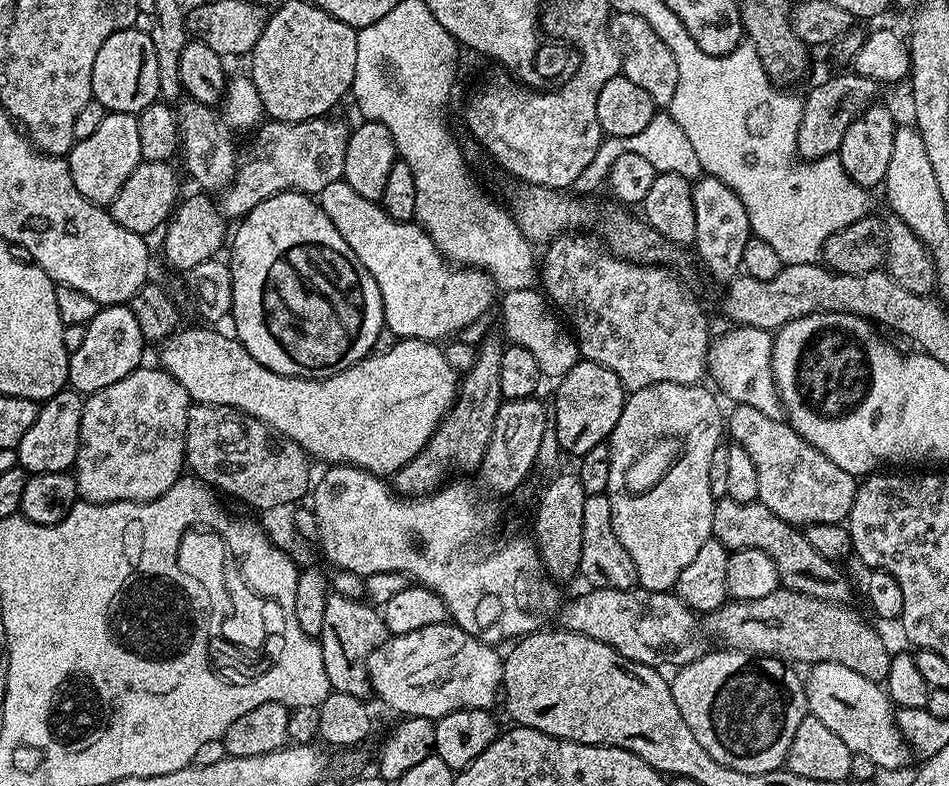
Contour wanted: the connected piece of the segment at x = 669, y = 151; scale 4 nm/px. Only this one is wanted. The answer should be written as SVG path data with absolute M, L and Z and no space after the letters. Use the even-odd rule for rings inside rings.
M660 110L657 111L654 118L650 118L649 124L639 134L609 136L601 139L594 158L590 158L590 163L584 167L582 174L574 178L571 191L576 194L584 194L580 192L592 192L599 184L601 187L608 179L608 168L614 164L614 158L618 158L621 154L639 154L640 157L646 158L646 162L650 162L650 166L654 166L657 173L682 174L682 178L690 181L695 181L702 172L698 154L694 154L694 146L690 146L690 141L682 131L682 126L674 122L674 118L667 110Z

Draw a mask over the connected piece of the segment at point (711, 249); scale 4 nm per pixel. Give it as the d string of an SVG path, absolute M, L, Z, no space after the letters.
M719 175L699 177L693 183L692 197L695 214L694 250L697 250L703 266L716 281L729 283L741 269L744 245L751 237L749 216L741 199L720 180Z

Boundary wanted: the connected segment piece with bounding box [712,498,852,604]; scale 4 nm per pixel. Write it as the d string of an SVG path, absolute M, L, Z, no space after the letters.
M717 499L712 515L712 535L722 542L724 548L733 552L753 548L770 554L770 558L774 558L774 566L778 566L778 578L783 587L835 604L851 601L852 584L836 569L839 567L833 561L822 558L822 554L818 554L818 550L806 542L803 531L797 525L787 524L764 504Z

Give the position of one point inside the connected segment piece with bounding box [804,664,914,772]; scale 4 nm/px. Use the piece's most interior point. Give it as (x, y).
(858, 709)

